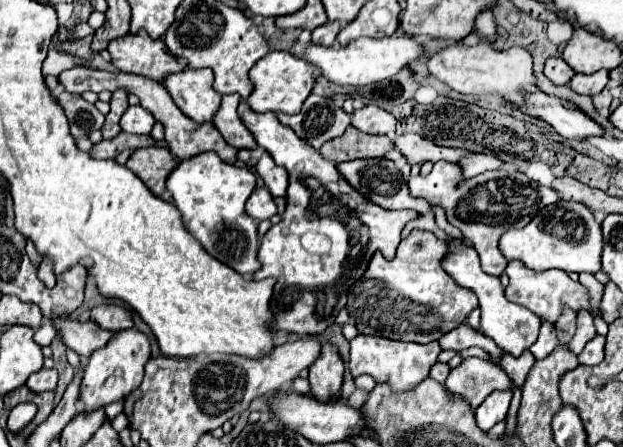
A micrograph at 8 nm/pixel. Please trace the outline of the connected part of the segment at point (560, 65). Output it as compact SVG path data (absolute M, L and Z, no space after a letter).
M550 57L546 59L544 75L556 85L566 85L574 77L574 69L570 69L570 65L562 57Z

